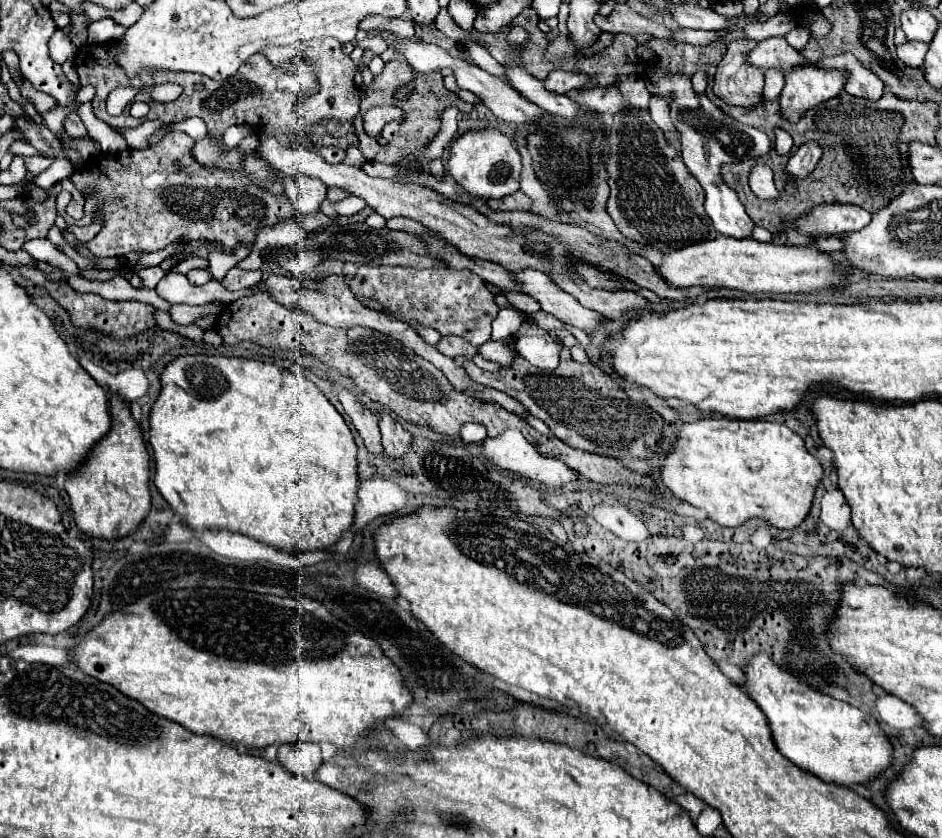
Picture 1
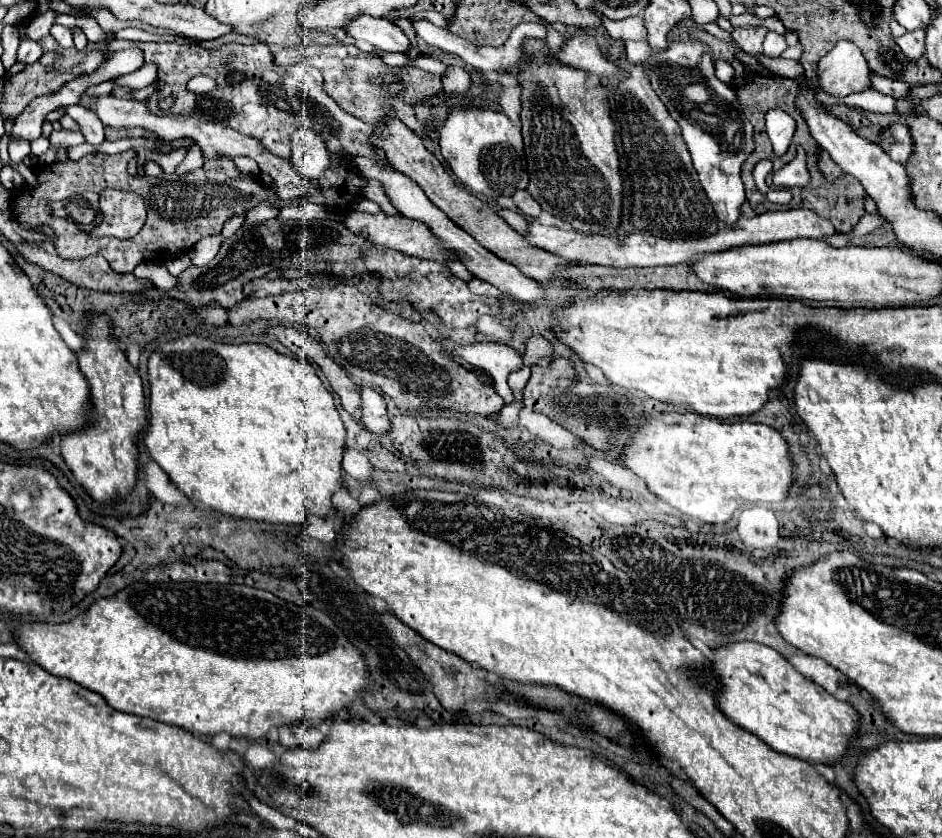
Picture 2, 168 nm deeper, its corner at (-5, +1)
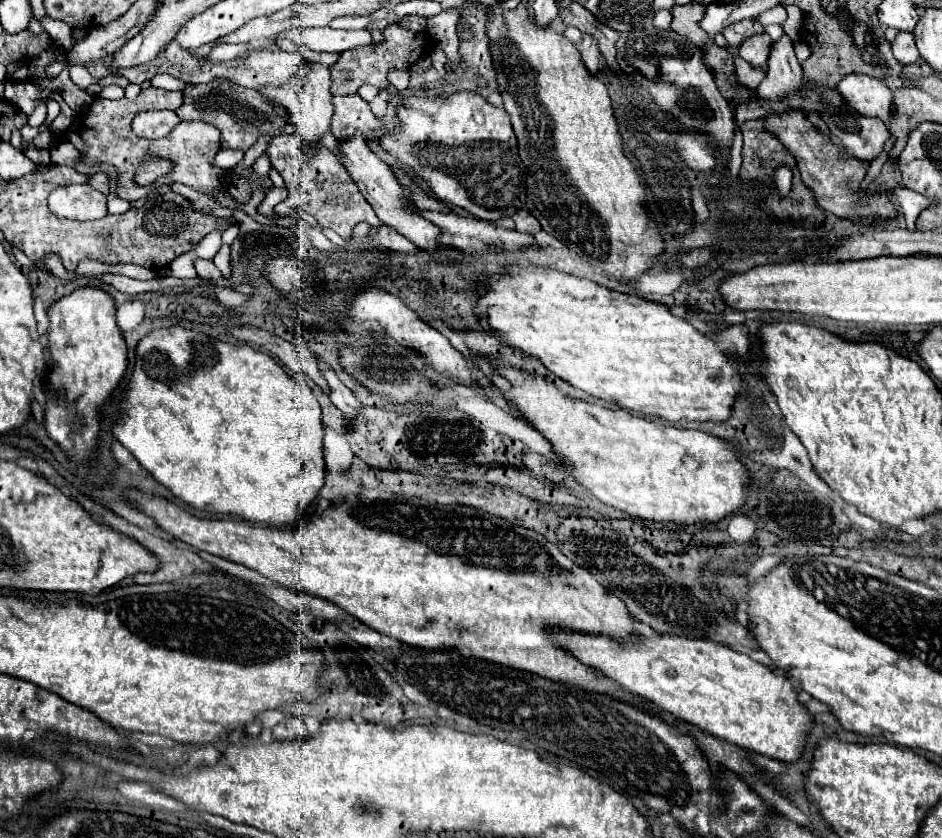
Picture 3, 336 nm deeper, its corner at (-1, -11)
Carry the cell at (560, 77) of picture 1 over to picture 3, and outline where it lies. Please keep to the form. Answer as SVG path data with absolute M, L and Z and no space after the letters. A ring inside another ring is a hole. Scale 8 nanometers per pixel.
M583 35L583 39L577 43L579 51L583 53L583 63L591 73L597 73L597 63L599 63L599 45L593 35Z

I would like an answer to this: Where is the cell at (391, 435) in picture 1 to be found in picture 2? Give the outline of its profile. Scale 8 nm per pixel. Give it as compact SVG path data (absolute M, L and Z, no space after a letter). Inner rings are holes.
M363 387L361 399L363 399L363 421L367 429L373 431L375 435L387 435L391 429L391 421L383 397L369 387Z

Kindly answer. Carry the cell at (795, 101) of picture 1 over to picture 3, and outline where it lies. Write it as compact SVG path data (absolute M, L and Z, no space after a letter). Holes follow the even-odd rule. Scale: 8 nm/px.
M847 75L839 85L839 93L849 101L855 111L865 117L879 117L885 123L893 115L893 93L879 79L871 79L867 75Z

